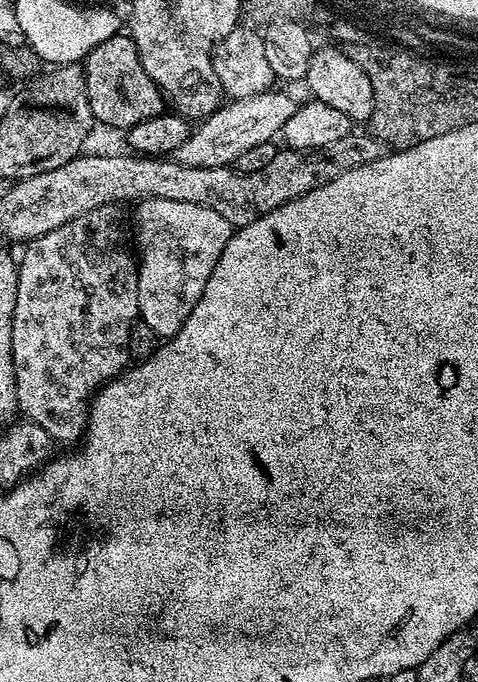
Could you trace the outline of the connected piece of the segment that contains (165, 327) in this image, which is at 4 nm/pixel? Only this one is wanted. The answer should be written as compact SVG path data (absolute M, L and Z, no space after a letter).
M149 198L139 205L140 213L136 216L136 240L134 236L134 244L140 252L138 256L138 306L140 307L139 319L146 322L146 326L150 326L150 330L154 330L154 334L158 338L167 338L178 334L178 330L182 330L182 322L186 322L186 318L190 318L190 310L194 310L194 306L198 306L198 298L202 298L202 290L206 290L206 282L210 282L210 274L214 274L214 266L218 266L218 258L222 254L222 250L226 250L226 242L230 242L234 231L234 225L226 222L226 218L222 218L222 214L218 214L218 210L210 210L210 206L202 206L194 202L174 202L174 198Z

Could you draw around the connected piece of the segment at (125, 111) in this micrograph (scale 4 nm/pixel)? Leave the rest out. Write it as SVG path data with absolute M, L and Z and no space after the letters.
M116 33L96 46L84 60L87 78L87 98L90 102L93 119L104 125L127 132L139 122L163 115L166 98L163 89L157 87L142 66L140 51L137 50L131 35Z

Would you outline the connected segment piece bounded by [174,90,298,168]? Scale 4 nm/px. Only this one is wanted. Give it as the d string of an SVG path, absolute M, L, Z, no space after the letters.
M269 90L225 103L215 114L193 127L190 138L178 148L174 158L188 166L226 168L235 165L238 154L245 150L273 143L283 133L286 122L290 122L290 114L294 114L298 106L297 101L292 101L286 93L276 91Z

